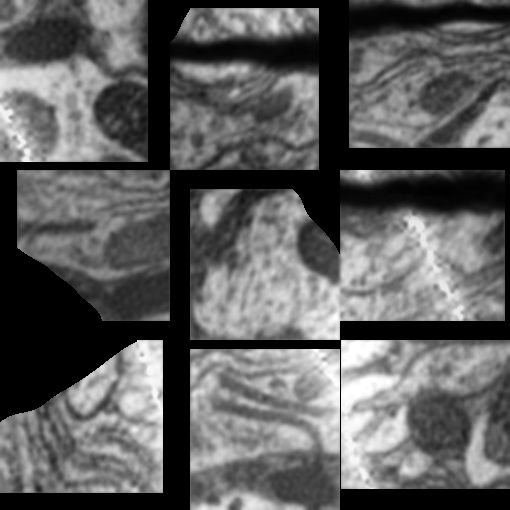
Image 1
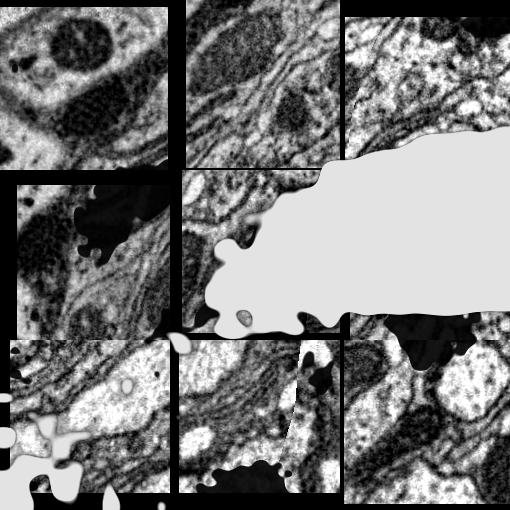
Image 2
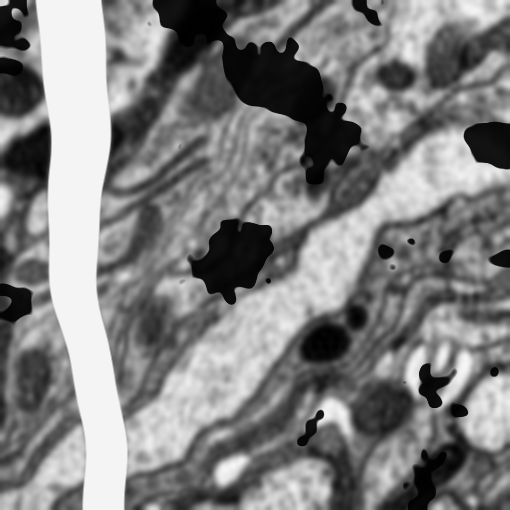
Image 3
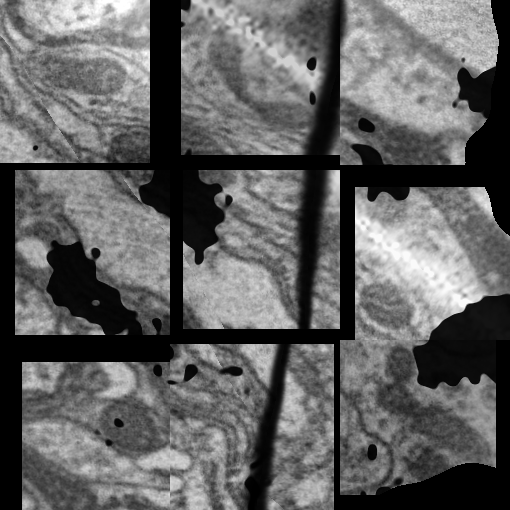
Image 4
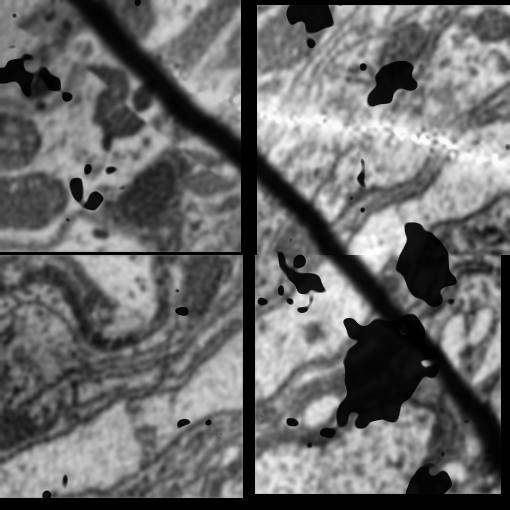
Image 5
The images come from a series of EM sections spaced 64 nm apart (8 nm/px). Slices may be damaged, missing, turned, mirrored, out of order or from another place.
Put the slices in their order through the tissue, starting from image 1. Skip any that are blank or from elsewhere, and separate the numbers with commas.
1, 3, 5, 2, 4

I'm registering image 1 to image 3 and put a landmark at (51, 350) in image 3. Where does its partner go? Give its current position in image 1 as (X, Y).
(411, 97)

